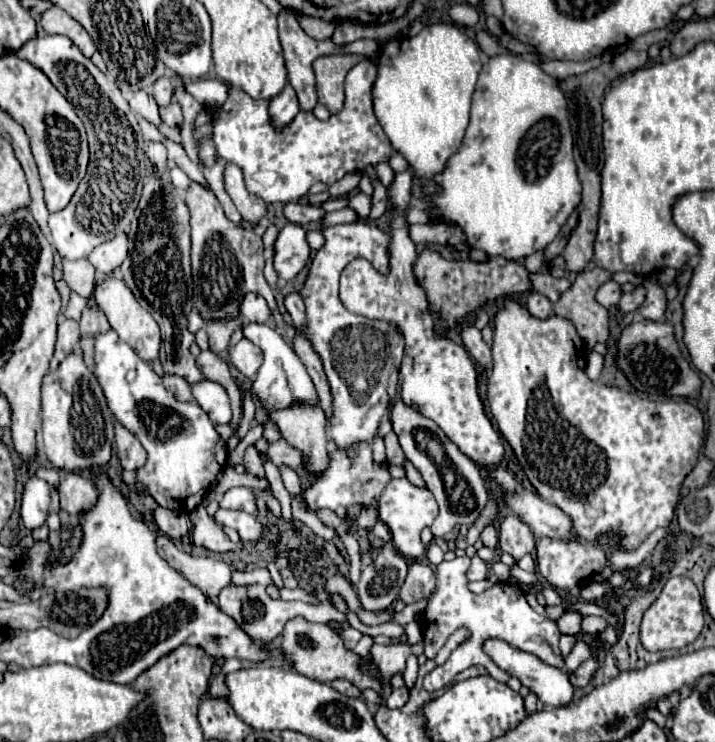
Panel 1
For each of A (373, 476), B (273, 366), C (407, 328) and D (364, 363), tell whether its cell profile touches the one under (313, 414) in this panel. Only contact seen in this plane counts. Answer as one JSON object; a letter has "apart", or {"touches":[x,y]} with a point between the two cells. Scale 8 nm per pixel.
{"A":{"touches":[326,464]},"B":{"touches":[292,403]},"C":"apart","D":{"touches":[327,432]}}

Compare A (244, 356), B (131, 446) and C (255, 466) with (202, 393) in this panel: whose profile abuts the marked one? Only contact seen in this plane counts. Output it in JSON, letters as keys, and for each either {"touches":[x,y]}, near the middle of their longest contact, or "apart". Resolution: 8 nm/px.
{"A":"apart","B":"apart","C":"apart"}

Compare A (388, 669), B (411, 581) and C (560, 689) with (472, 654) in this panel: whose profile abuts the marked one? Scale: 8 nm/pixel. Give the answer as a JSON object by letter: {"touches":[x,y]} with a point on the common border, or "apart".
{"A":{"touches":[423,644]},"B":{"touches":[435,582]},"C":{"touches":[518,649]}}

